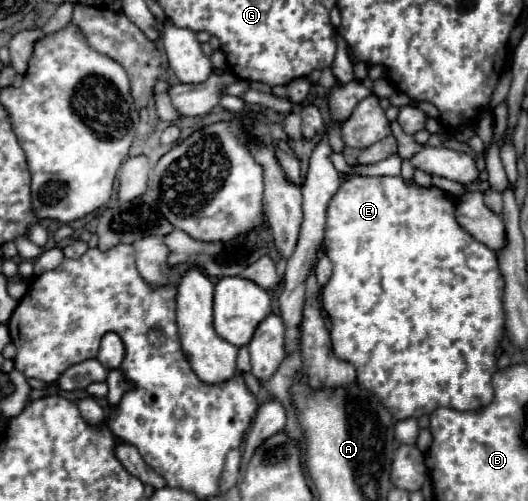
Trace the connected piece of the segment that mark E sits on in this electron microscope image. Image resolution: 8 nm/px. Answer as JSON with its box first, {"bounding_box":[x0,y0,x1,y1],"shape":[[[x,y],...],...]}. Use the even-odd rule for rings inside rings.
{"bounding_box":[323,175,505,421],"shape":[[[347,175],[335,197],[331,197],[323,241],[327,247],[325,253],[333,263],[331,279],[323,287],[323,309],[331,319],[331,341],[333,341],[335,357],[339,357],[341,361],[351,361],[351,365],[357,371],[359,387],[375,393],[381,405],[389,409],[395,421],[403,421],[409,417],[419,419],[421,415],[431,415],[431,409],[437,409],[439,405],[455,411],[475,411],[491,403],[493,397],[491,377],[497,371],[495,351],[505,333],[505,309],[503,309],[505,279],[499,271],[497,253],[487,249],[483,243],[477,243],[465,229],[459,229],[459,223],[455,221],[455,203],[447,197],[443,189],[419,187],[415,181],[407,183],[401,175],[397,177]]]}

